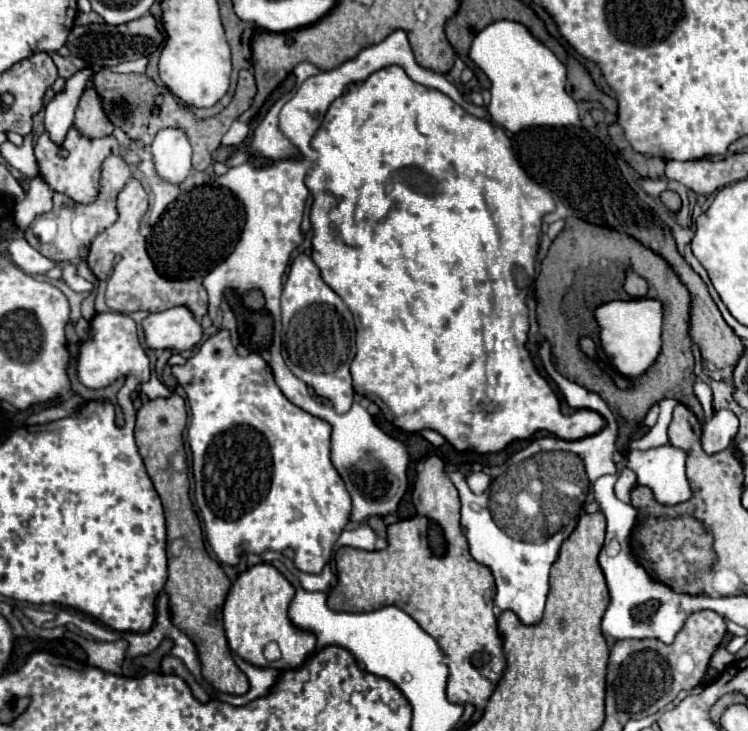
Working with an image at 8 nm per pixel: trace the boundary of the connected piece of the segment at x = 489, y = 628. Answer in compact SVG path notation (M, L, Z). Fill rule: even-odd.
M430 456L424 462L414 482L414 506L418 514L412 520L388 526L386 550L362 552L360 568L356 548L338 550L338 586L328 594L328 606L336 612L372 612L390 604L402 608L438 642L442 652L450 656L450 702L488 702L506 668L494 616L496 586L492 572L484 564L478 564L468 552L466 536L460 530L460 496L444 472L442 458ZM426 520L438 522L444 530L448 552L442 558L430 552Z

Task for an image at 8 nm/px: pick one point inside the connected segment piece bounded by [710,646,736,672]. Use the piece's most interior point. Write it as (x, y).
(722, 658)

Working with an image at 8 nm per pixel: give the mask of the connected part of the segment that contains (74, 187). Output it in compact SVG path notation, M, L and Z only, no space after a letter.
M74 128L70 130L70 134L66 136L64 148L70 152L68 158L58 158L60 148L54 146L54 142L50 142L50 138L46 138L46 132L38 138L36 142L36 158L38 158L38 166L40 166L40 176L56 190L62 194L70 194L70 198L74 198L76 202L90 202L90 198L94 198L94 194L98 194L98 170L100 164L106 156L110 154L118 154L118 140L114 136L106 136L102 140L90 140L90 138L82 138Z

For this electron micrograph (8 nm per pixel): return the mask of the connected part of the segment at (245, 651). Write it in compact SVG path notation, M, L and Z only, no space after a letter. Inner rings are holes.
M258 564L234 582L226 604L224 604L224 630L228 638L228 646L248 664L258 668L276 668L276 670L294 670L300 668L308 654L316 648L316 638L310 632L302 632L292 626L288 620L288 604L294 598L292 584L272 566ZM268 642L278 642L282 650L282 658L268 662L264 658L264 646Z

